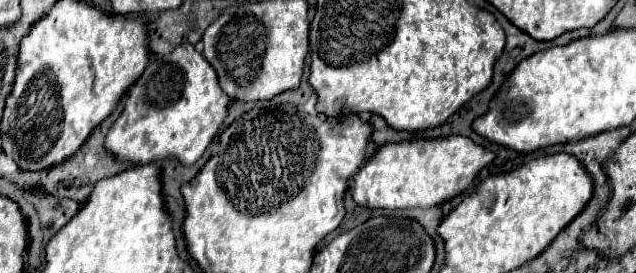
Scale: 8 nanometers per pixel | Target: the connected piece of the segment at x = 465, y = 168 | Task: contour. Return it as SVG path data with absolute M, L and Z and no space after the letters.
M465 136L447 138L421 138L399 144L381 146L351 180L351 196L357 206L369 210L405 210L405 208L431 208L463 194L473 176L491 164L495 154Z

